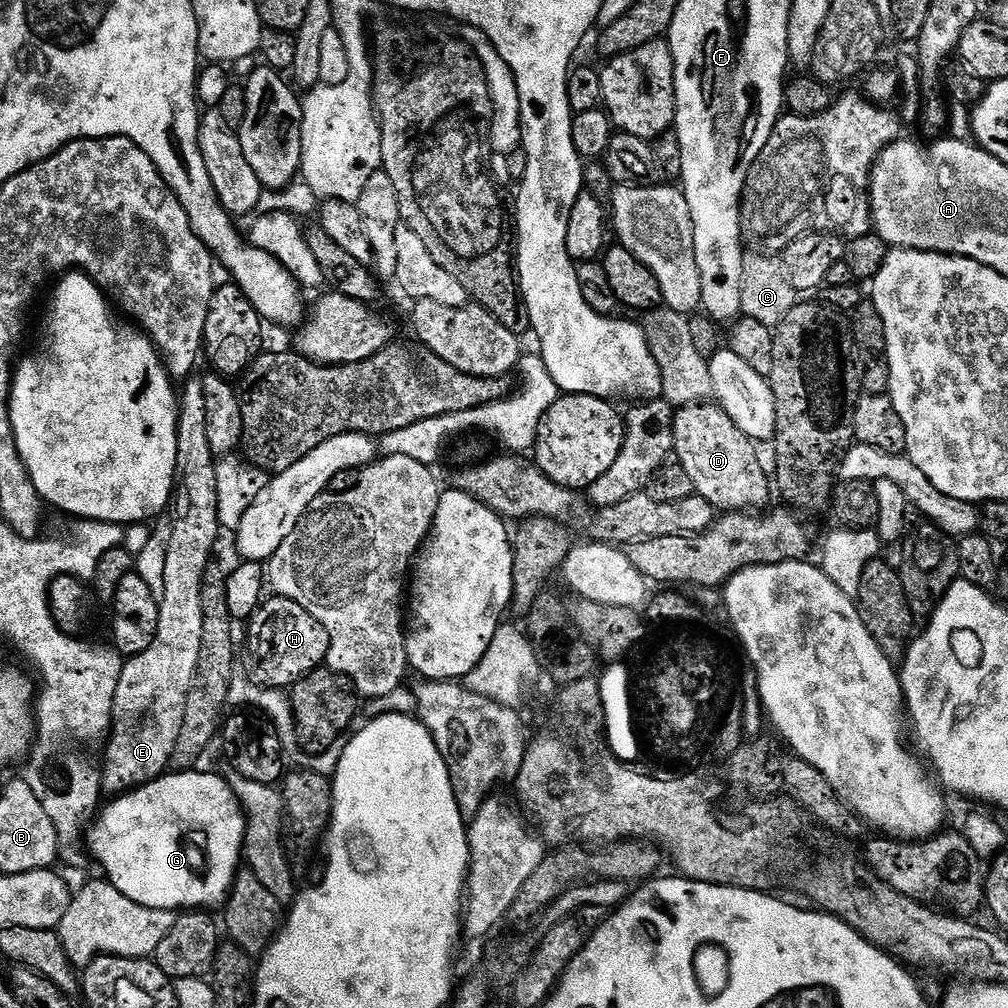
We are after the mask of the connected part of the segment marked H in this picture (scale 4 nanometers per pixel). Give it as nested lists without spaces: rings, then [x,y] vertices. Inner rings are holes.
[[[273,595],[265,599],[247,624],[248,656],[252,659],[252,676],[256,679],[253,681],[265,688],[291,689],[303,676],[327,661],[328,651],[334,642],[318,618],[285,596]]]

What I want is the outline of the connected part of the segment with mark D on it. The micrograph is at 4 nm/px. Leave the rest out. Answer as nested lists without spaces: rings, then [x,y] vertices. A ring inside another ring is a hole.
[[[719,403],[681,407],[675,413],[672,430],[675,459],[686,466],[686,474],[696,487],[695,495],[706,498],[717,510],[760,510],[772,492],[774,496],[769,473],[764,473],[764,464],[756,453],[757,445],[731,421]]]

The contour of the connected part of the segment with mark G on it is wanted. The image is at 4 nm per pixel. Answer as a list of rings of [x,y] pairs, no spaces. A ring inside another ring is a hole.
[[[172,770],[160,775],[148,784],[109,799],[109,804],[105,803],[91,821],[92,829],[86,832],[87,851],[97,865],[104,867],[108,883],[122,890],[126,898],[167,912],[212,910],[215,904],[225,903],[242,868],[244,808],[223,775],[200,771]]]

